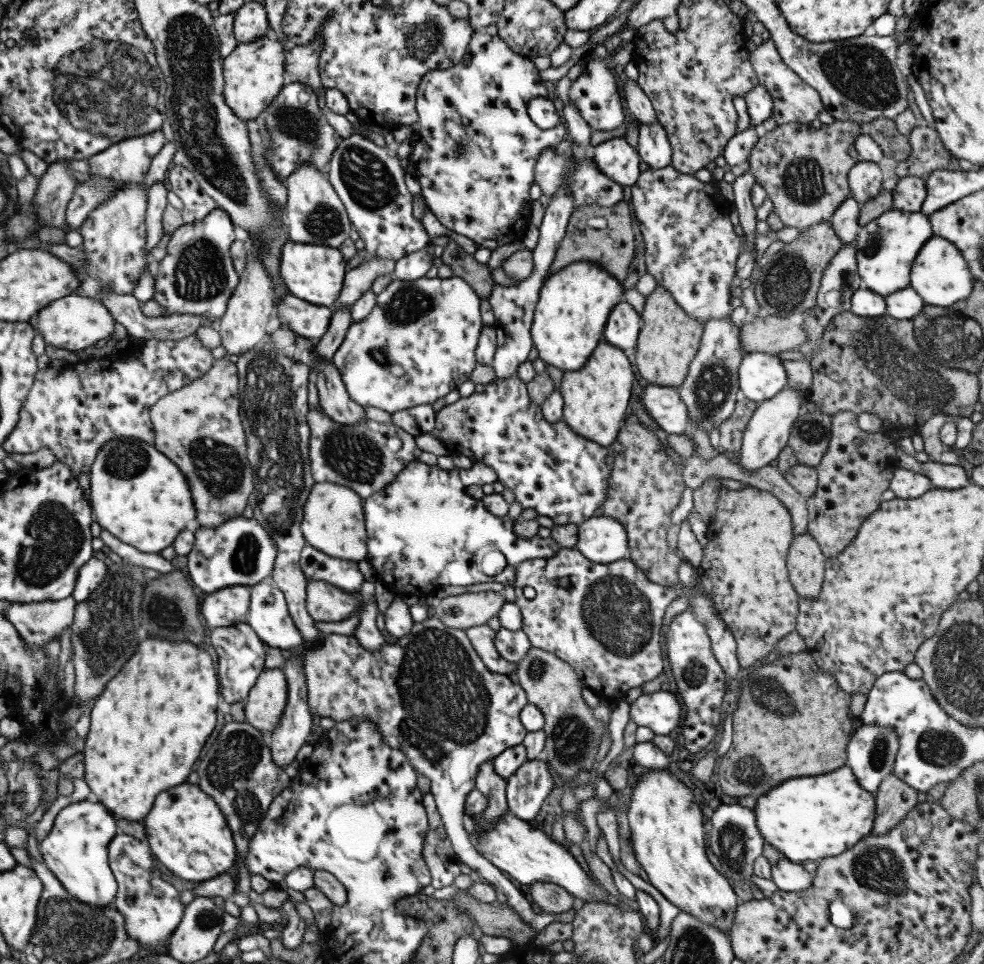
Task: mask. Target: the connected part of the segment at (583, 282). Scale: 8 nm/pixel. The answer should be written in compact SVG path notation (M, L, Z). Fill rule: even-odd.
M593 261L571 262L546 278L534 306L530 335L542 362L559 370L579 370L601 340L613 306L624 300L622 284Z

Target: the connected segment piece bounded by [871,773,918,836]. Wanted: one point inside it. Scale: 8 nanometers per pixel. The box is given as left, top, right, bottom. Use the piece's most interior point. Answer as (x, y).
(894, 798)

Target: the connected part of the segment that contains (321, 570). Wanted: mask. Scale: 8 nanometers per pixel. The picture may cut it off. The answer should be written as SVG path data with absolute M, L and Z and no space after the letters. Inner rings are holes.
M307 544L301 549L298 561L308 581L325 581L346 593L357 595L364 581L356 562L331 558Z

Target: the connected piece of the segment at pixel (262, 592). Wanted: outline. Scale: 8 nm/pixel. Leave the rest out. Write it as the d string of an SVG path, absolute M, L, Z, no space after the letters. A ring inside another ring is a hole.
M271 580L259 581L250 590L250 603L246 622L264 646L278 648L282 652L288 651L289 648L295 648L295 646L303 646L303 639L299 635L299 630L295 629L285 603L283 593Z

